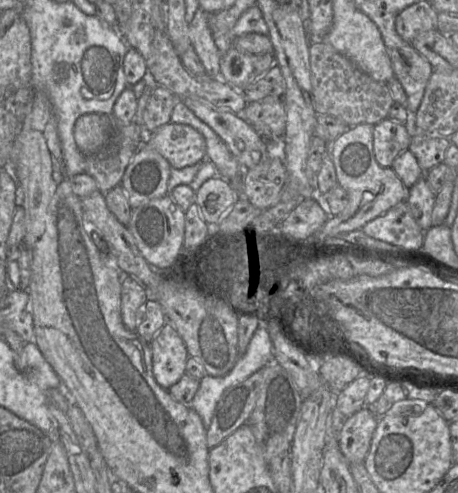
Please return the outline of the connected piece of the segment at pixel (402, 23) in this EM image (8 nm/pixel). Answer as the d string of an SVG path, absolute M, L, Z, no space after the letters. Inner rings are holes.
M420 1L403 9L396 16L395 30L411 43L420 33L437 30L437 12L428 1Z

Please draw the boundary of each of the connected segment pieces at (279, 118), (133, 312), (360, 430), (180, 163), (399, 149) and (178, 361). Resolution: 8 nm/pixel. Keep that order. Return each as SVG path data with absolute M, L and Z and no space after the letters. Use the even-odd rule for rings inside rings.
M267 97L248 103L242 118L266 142L283 138L286 127L286 109L282 97Z
M128 275L121 284L121 318L124 326L136 331L144 313L144 305L150 298L144 286Z
M367 407L345 419L338 434L338 446L349 464L364 463L377 423Z
M167 123L148 133L145 144L153 147L176 169L207 160L204 136L187 124Z
M386 118L374 126L373 149L376 161L383 168L391 168L394 160L409 150L413 132L409 125Z
M165 323L150 342L152 371L156 382L168 390L184 374L189 354L174 326Z

